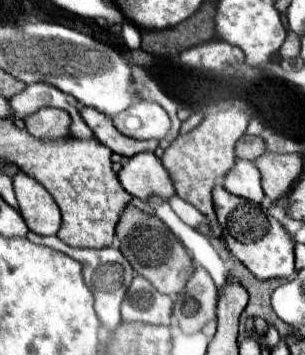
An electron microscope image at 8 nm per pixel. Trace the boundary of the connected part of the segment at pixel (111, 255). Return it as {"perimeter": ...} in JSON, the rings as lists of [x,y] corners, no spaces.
{"perimeter":[[[29,231],[27,234],[28,239],[33,239],[36,244],[51,247],[61,253],[67,253],[69,257],[73,257],[75,261],[79,261],[83,265],[83,279],[87,283],[87,287],[91,289],[93,297],[95,297],[95,311],[103,323],[103,327],[107,331],[113,331],[119,321],[121,321],[121,301],[125,297],[125,291],[133,279],[133,267],[129,265],[129,261],[121,255],[119,249],[115,247],[101,247],[101,249],[71,249],[67,245],[63,245],[57,235],[41,236]]]}

